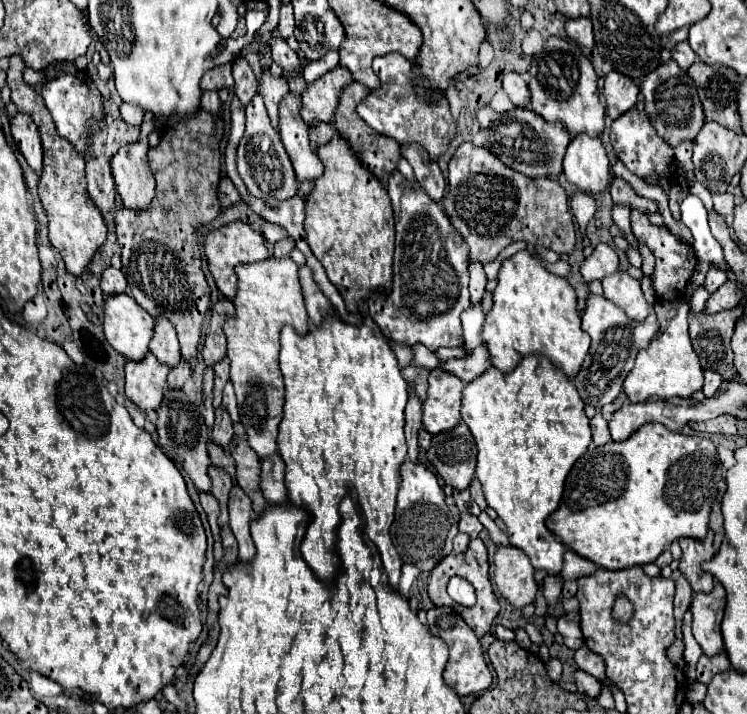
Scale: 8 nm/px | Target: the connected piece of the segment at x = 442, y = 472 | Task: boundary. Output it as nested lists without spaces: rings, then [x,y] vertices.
[[[464,423],[434,435],[426,457],[446,485],[458,491],[468,489],[470,481],[474,479],[476,443]]]

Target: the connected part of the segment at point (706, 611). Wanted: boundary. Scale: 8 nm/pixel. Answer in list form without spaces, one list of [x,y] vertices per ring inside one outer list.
[[[716,581],[712,593],[696,593],[692,599],[692,613],[694,613],[694,625],[692,633],[698,645],[702,647],[704,655],[714,657],[724,651],[724,639],[720,633],[720,623],[724,617],[724,605],[726,605],[726,591]]]

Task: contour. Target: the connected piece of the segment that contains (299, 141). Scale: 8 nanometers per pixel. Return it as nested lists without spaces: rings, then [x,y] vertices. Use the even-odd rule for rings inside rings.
[[[288,93],[286,101],[280,105],[280,137],[294,165],[298,181],[318,179],[324,171],[324,165],[310,147],[310,125],[300,117],[300,97],[294,93]]]

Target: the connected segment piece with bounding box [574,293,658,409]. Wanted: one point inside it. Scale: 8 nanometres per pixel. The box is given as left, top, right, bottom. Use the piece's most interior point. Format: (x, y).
(615, 339)

